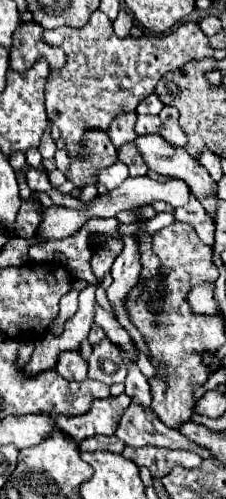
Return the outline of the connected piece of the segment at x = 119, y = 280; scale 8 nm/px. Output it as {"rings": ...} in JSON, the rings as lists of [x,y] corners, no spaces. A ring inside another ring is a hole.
{"rings":[[[127,235],[123,237],[123,251],[117,255],[115,263],[113,263],[113,269],[111,269],[111,277],[113,277],[113,283],[111,287],[107,289],[107,299],[115,311],[115,317],[117,321],[129,331],[129,335],[133,337],[133,341],[137,343],[137,347],[145,353],[147,353],[147,345],[143,343],[143,337],[141,333],[131,327],[131,321],[127,317],[127,309],[123,307],[123,301],[131,289],[131,285],[135,285],[135,281],[139,281],[139,273],[143,269],[141,265],[141,259],[139,259],[139,241],[135,239],[135,235]]]}

